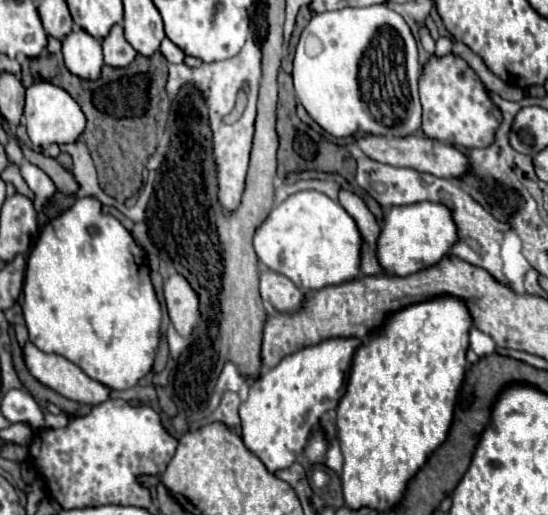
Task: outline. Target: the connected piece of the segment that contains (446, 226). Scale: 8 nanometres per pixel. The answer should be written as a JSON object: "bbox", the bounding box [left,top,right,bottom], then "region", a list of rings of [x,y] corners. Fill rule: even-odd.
{"bbox":[378,201,458,277],"region":[[[424,201],[406,207],[392,207],[392,211],[386,215],[386,225],[378,239],[378,261],[386,273],[406,277],[426,267],[438,265],[456,243],[458,225],[446,205]]]}

